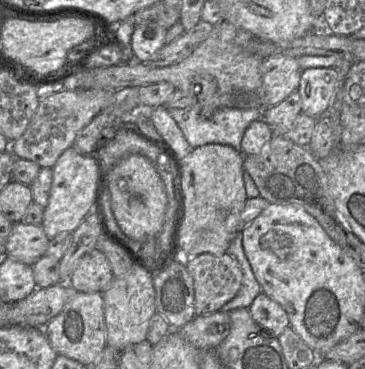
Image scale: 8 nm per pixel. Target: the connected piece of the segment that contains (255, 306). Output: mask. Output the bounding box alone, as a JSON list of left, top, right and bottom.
[249,292,290,337]

